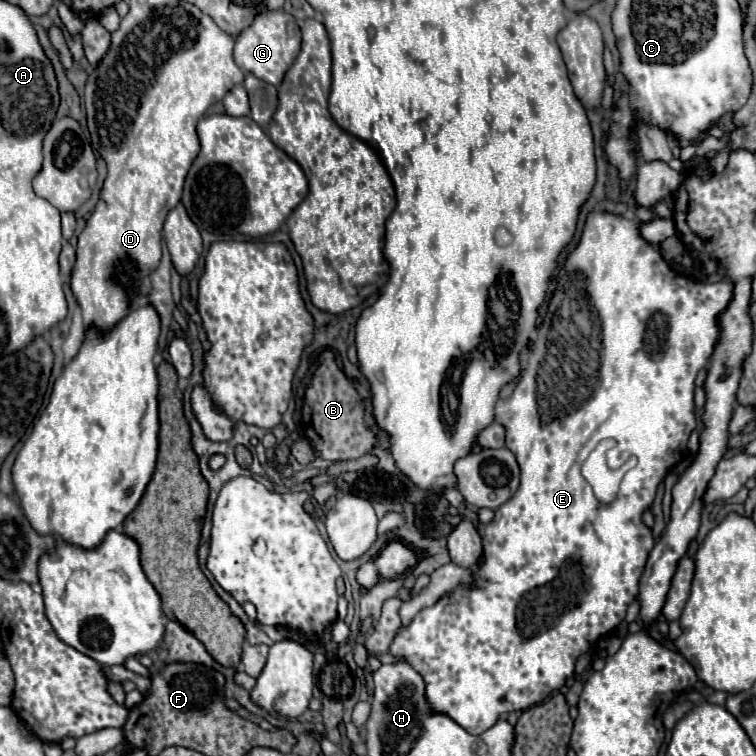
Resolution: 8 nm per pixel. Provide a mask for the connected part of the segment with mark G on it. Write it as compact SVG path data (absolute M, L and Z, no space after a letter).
M269 10L265 14L257 14L257 18L251 22L249 28L245 28L237 38L235 38L235 50L233 58L239 68L255 74L257 78L279 86L283 80L283 74L287 68L293 64L301 44L301 32L291 14L285 10Z

